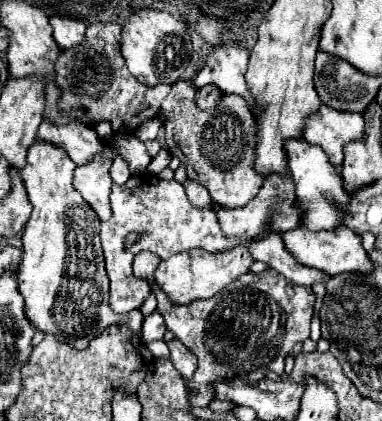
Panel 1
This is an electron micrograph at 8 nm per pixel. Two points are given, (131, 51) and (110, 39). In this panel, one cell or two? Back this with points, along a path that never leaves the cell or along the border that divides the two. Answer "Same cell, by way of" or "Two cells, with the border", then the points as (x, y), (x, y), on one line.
Two cells, with the border (122, 26), (121, 50), (128, 71), (136, 79), (148, 84), (150, 87), (155, 87), (162, 83), (170, 84), (171, 86)

